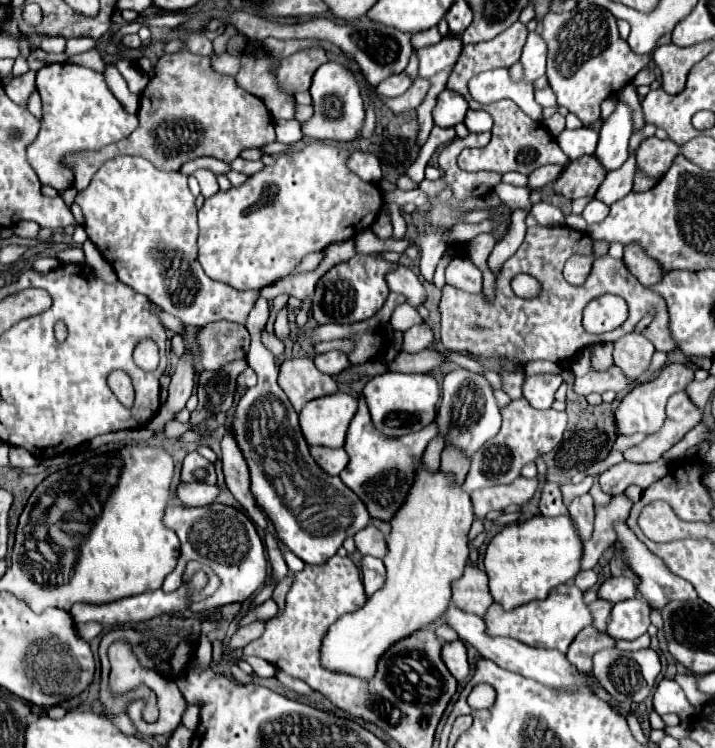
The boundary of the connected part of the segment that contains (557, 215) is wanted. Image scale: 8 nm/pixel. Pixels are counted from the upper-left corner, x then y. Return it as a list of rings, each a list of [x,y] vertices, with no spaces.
[[[537,202],[531,208],[531,216],[539,222],[539,224],[547,224],[547,226],[561,226],[563,224],[563,212],[559,208],[555,208],[549,202]]]

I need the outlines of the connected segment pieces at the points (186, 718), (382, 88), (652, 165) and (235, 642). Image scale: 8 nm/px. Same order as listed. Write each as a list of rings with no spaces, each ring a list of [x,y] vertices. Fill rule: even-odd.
[[[187,706],[185,714],[183,714],[183,726],[187,726],[187,730],[195,732],[199,726],[199,706]]]
[[[403,72],[403,74],[397,74],[397,76],[391,76],[387,78],[383,84],[377,86],[377,94],[383,94],[383,96],[401,96],[409,86],[413,84],[413,80]]]
[[[655,136],[647,138],[639,148],[637,148],[637,168],[647,174],[653,180],[659,180],[671,166],[673,158],[681,152],[681,148],[667,140],[659,140]]]
[[[253,622],[253,624],[249,624],[249,626],[241,626],[241,628],[231,636],[231,640],[229,640],[229,644],[227,644],[229,652],[239,650],[239,648],[247,646],[249,642],[257,640],[257,638],[263,634],[263,628],[265,628],[265,622]]]

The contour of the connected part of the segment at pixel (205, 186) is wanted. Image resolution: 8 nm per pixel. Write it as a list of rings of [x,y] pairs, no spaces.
[[[201,168],[201,170],[197,170],[193,176],[197,178],[197,182],[199,182],[199,186],[201,186],[201,194],[203,194],[205,198],[209,198],[209,196],[213,196],[213,194],[219,192],[219,184],[217,184],[213,172]]]

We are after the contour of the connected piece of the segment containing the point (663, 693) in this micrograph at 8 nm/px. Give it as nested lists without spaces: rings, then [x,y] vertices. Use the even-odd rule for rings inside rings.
[[[663,678],[653,694],[653,710],[659,716],[665,714],[677,714],[681,720],[687,720],[695,714],[695,708],[689,704],[685,692],[681,690],[681,686],[675,680],[667,680]]]

